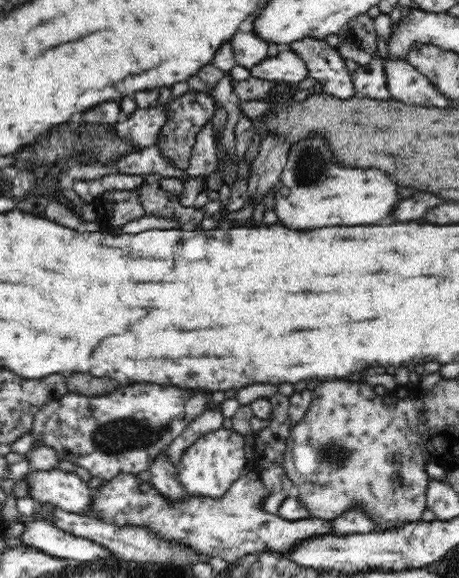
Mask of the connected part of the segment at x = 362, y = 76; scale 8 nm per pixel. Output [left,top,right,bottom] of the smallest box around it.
[352,54,393,101]

